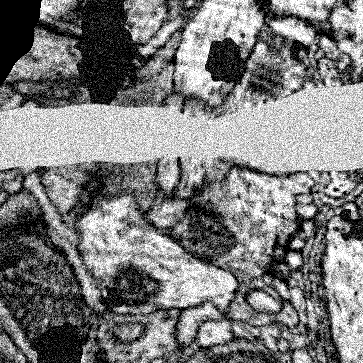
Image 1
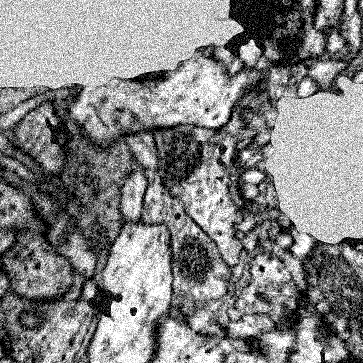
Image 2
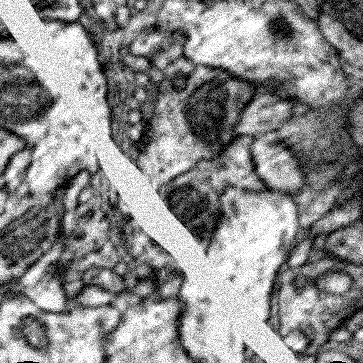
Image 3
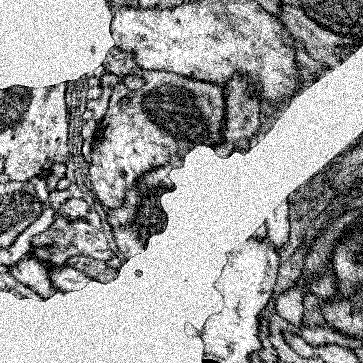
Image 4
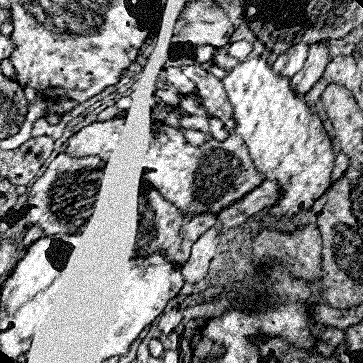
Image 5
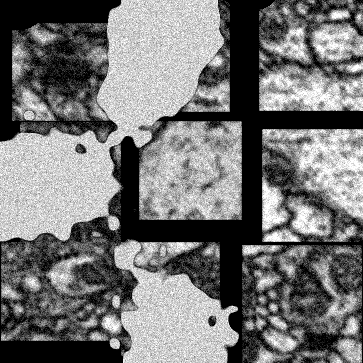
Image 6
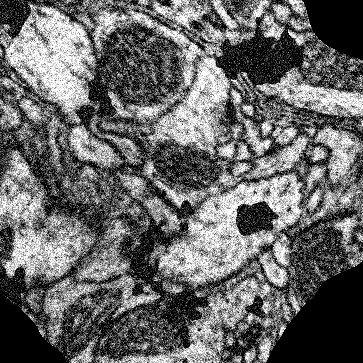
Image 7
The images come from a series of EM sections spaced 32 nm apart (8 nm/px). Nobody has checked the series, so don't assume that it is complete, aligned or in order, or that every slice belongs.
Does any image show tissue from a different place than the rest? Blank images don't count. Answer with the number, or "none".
6

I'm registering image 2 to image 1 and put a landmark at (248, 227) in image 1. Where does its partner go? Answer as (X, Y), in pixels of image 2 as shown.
(204, 182)

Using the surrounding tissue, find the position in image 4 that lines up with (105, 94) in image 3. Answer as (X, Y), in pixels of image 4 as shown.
(64, 97)

